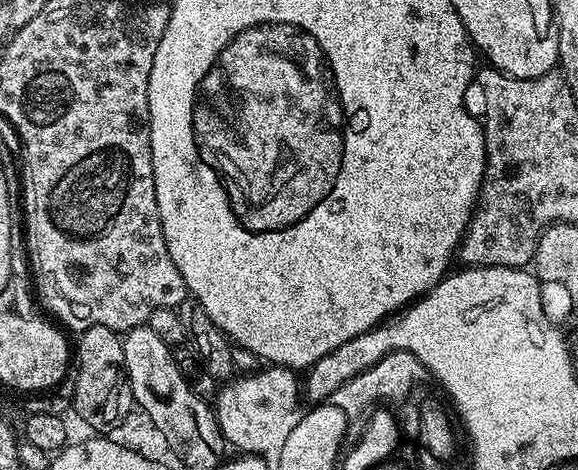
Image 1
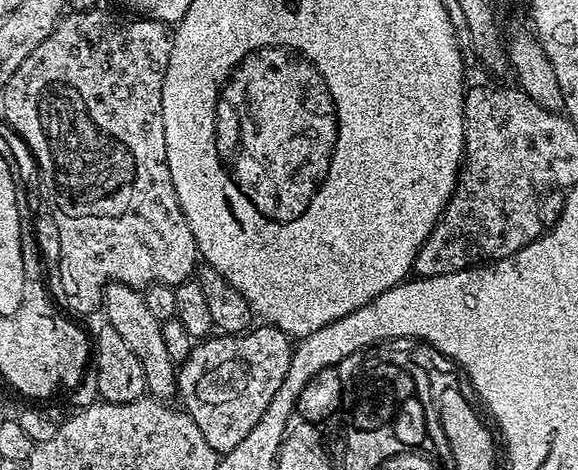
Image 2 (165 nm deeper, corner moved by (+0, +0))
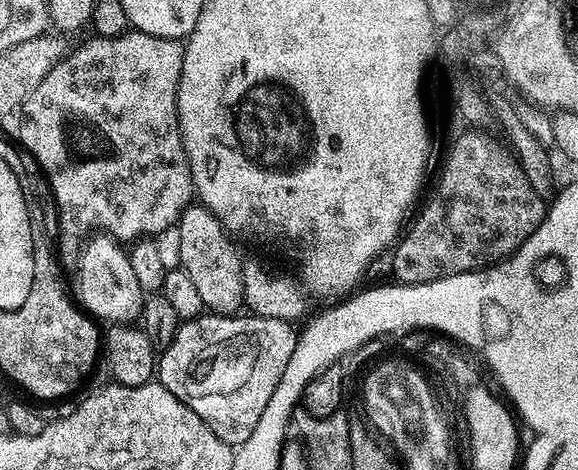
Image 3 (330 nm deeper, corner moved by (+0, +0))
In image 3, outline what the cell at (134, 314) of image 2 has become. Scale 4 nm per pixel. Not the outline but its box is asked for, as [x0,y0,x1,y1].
[75,234,146,325]

